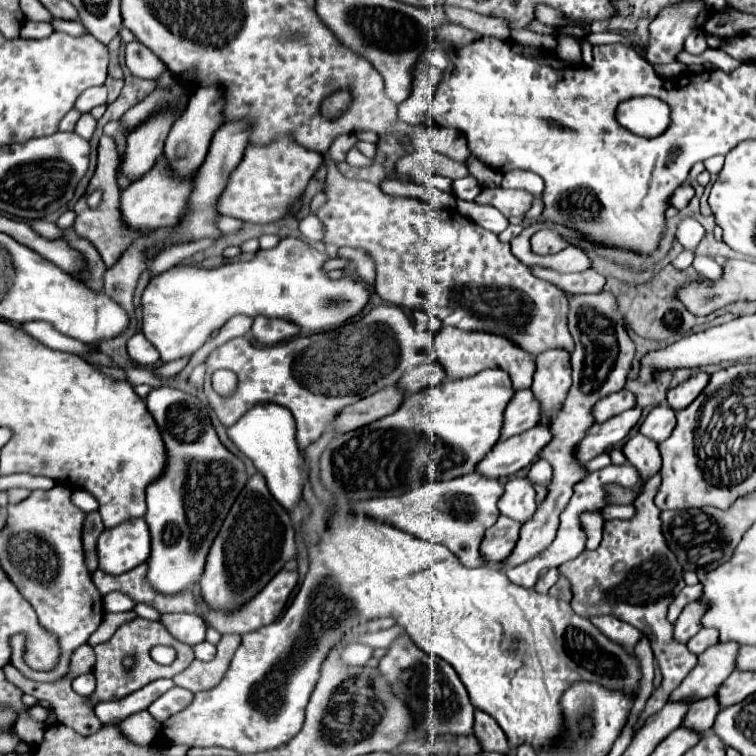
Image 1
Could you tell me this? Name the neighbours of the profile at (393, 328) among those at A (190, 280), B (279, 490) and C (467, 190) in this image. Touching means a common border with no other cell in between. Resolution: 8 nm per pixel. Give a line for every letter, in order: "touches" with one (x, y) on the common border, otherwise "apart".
A: touches (335, 328)
B: touches (280, 406)
C: apart

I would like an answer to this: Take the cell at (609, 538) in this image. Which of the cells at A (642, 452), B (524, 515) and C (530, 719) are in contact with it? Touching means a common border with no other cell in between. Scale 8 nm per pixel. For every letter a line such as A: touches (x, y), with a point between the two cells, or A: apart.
A: touches (652, 475)
B: apart
C: touches (576, 612)

